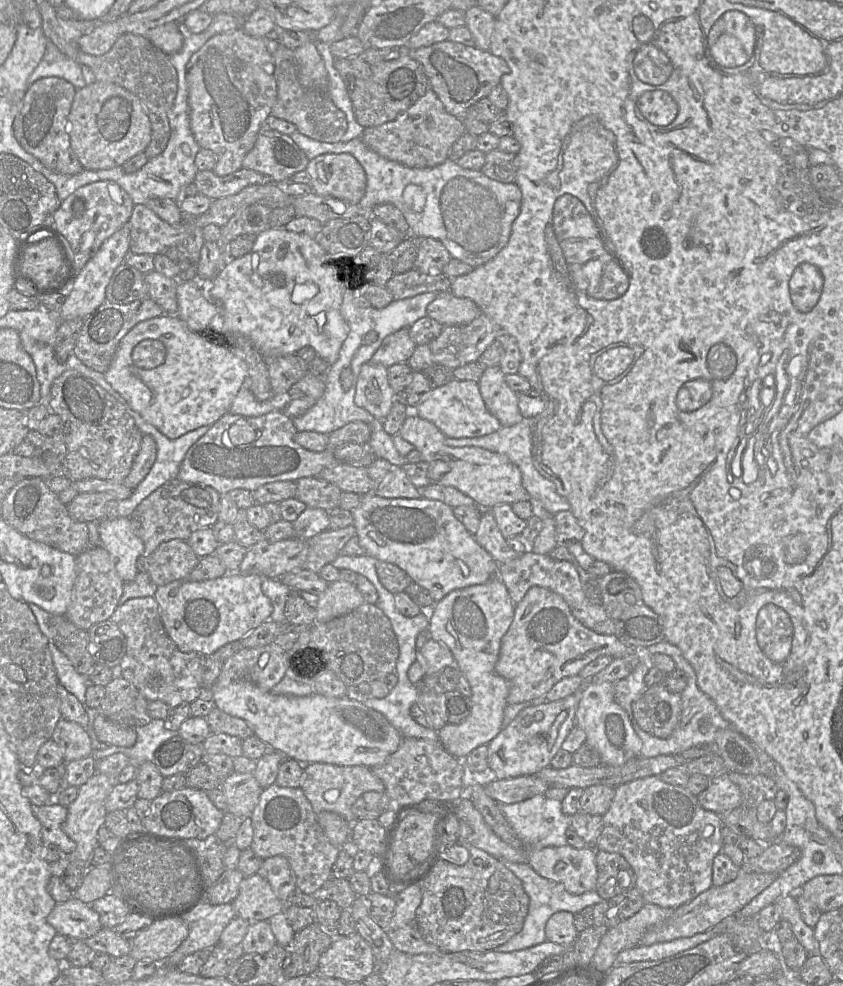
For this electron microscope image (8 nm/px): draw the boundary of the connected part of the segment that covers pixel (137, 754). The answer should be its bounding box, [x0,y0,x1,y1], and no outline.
[92,719,178,767]

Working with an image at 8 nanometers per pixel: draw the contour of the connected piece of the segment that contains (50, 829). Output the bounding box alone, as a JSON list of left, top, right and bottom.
[34,802,75,854]

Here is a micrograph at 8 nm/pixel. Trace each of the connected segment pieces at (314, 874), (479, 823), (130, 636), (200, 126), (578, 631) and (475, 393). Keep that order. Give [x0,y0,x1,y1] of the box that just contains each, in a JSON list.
[[250,783,340,895],[455,797,603,953],[110,596,206,708],[186,28,277,177],[495,586,642,705],[410,378,502,438]]

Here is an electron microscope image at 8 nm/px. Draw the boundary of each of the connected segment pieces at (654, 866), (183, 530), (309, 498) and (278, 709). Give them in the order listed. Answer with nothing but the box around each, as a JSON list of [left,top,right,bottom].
[[595,776,722,908],[131,482,221,573],[295,477,342,512],[205,681,403,768]]

